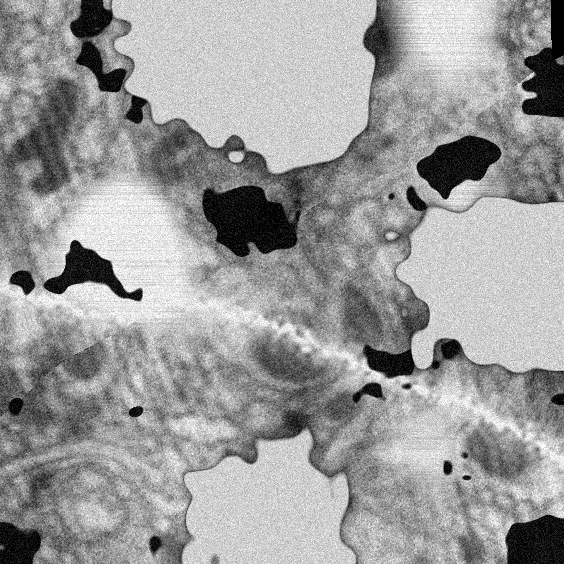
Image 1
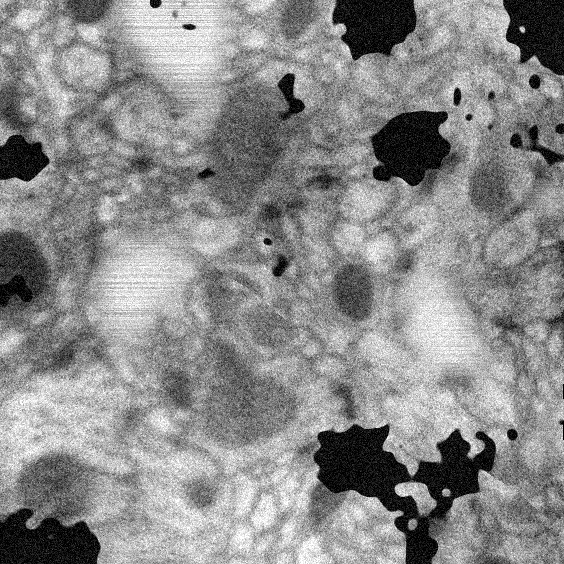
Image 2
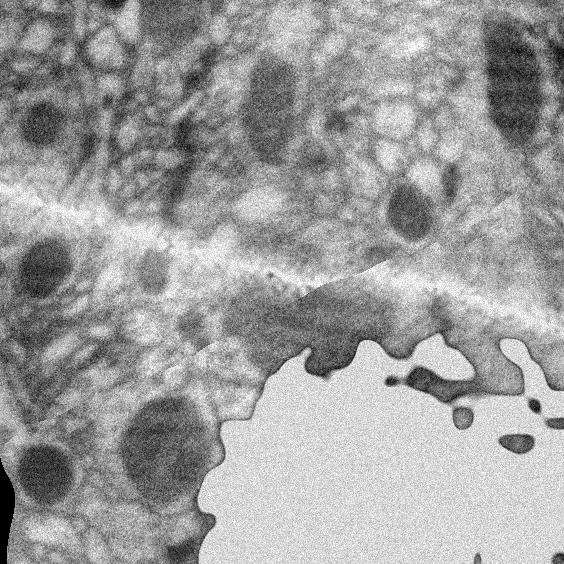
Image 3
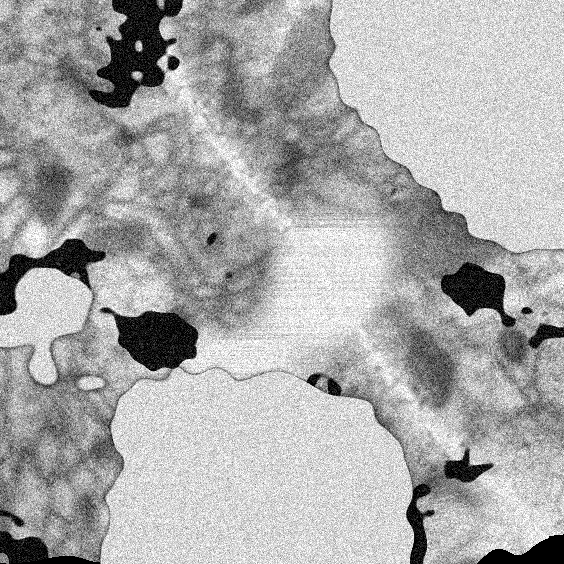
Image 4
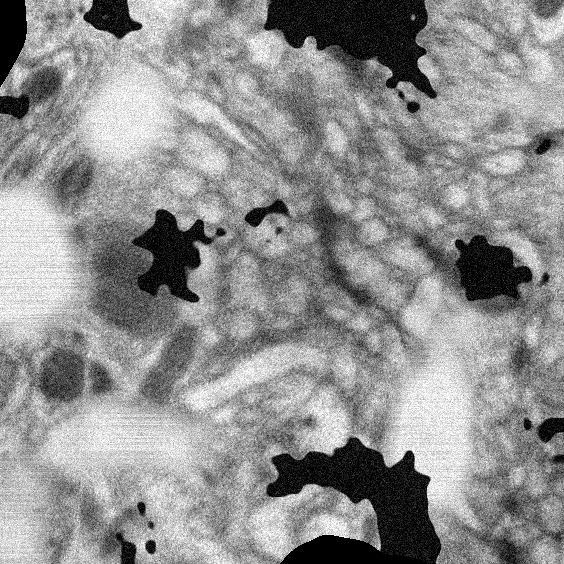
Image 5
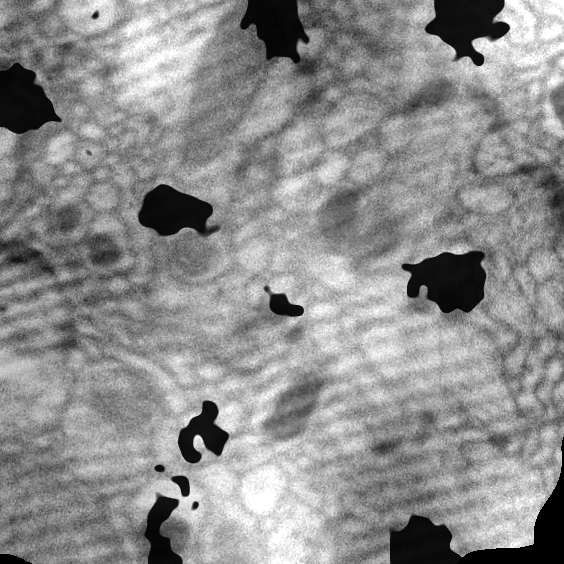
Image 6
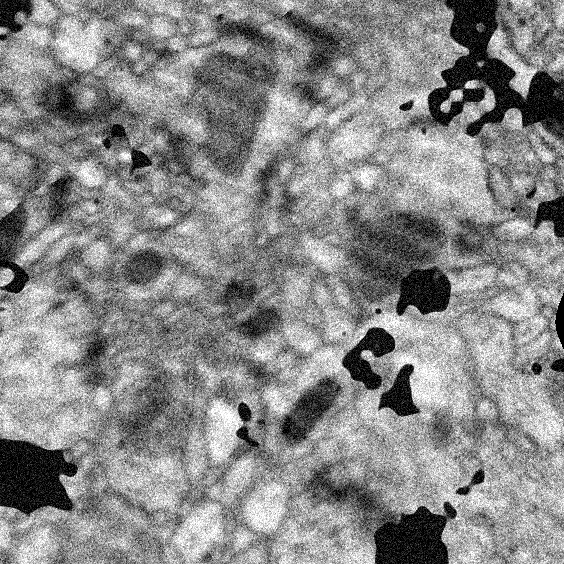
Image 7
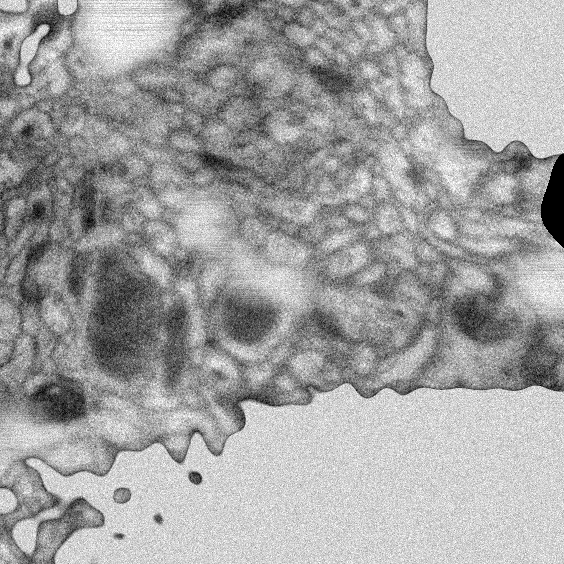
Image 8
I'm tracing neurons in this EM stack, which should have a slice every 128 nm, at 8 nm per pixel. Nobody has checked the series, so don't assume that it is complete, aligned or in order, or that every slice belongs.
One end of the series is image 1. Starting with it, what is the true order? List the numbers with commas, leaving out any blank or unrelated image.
1, 8, 5, 4, 7, 6, 2, 3

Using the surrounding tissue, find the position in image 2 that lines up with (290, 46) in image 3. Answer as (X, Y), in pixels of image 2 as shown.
(279, 103)

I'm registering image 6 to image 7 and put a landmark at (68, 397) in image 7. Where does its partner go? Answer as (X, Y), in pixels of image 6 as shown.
(42, 365)

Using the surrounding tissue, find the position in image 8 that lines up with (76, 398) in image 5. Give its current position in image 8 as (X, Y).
(80, 417)

